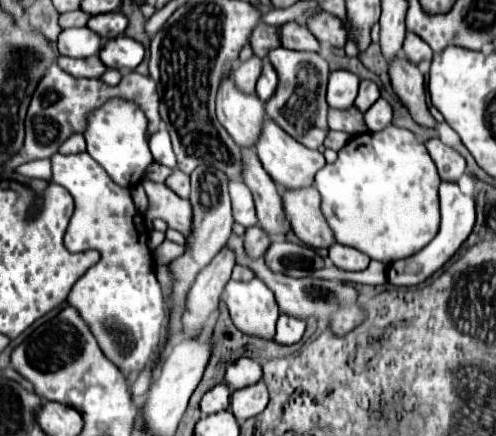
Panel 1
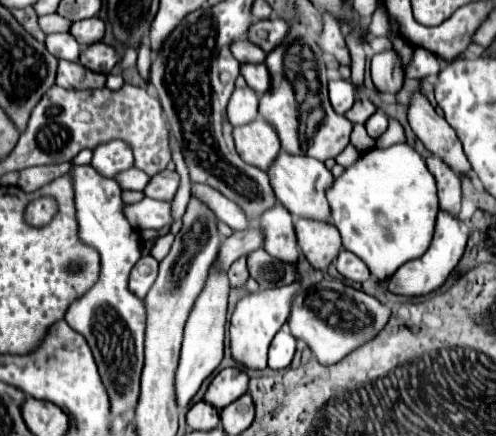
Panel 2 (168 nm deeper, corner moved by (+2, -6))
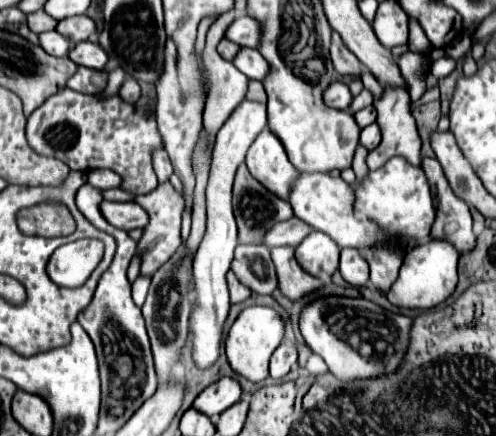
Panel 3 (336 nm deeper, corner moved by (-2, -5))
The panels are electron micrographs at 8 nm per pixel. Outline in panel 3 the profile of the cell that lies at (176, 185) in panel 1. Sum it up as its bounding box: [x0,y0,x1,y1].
[154,150,172,184]

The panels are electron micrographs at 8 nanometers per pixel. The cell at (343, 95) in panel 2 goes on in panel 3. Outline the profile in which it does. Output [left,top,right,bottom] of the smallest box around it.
[324,82,352,110]

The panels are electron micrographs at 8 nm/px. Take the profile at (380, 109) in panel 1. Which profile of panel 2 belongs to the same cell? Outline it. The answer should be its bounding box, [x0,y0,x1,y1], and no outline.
[366,109,388,139]

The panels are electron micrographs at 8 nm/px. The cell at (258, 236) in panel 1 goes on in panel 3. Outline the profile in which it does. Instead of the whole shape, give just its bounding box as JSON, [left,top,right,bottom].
[228,272,252,304]

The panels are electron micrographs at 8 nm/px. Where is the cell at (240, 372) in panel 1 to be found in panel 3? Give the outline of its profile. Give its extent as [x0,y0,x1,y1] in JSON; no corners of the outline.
[194,378,242,420]

